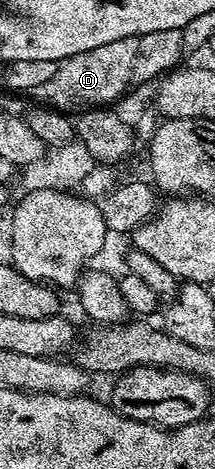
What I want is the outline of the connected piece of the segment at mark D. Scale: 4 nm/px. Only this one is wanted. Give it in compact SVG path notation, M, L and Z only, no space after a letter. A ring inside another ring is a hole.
M128 37L127 39L115 39L115 43L103 43L103 47L95 47L91 51L83 51L83 55L71 55L65 61L60 62L57 72L51 79L47 80L47 83L42 83L35 87L31 92L31 97L40 103L42 106L48 107L54 111L68 111L67 109L77 109L76 111L84 111L90 107L109 107L114 103L112 101L120 102L126 94L130 92L131 86L134 84L132 79L132 72L135 71L135 59L137 58L137 43L138 38Z

